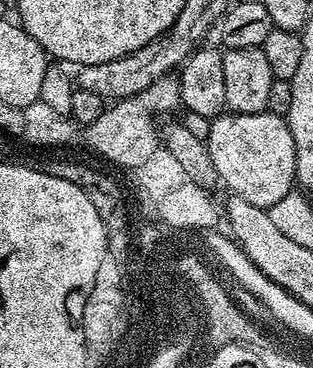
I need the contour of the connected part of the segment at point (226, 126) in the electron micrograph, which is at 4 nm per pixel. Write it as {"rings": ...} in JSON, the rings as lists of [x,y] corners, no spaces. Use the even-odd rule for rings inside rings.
{"rings":[[[224,112],[224,113],[220,114],[218,118],[214,119],[214,121],[212,121],[211,131],[209,132],[209,136],[206,140],[206,143],[207,143],[209,156],[212,157],[213,164],[216,166],[216,172],[219,173],[219,182],[222,183],[223,186],[224,186],[224,184],[227,185],[228,187],[226,189],[228,191],[230,191],[230,193],[240,194],[240,196],[242,198],[244,198],[245,200],[249,200],[249,204],[257,204],[258,206],[261,206],[264,208],[269,208],[273,204],[277,204],[277,200],[281,200],[281,196],[285,196],[295,186],[295,157],[293,156],[293,136],[289,136],[289,128],[287,127],[286,117],[279,117],[277,115],[273,115],[268,112],[264,112],[262,114],[233,114],[230,112]]]}

